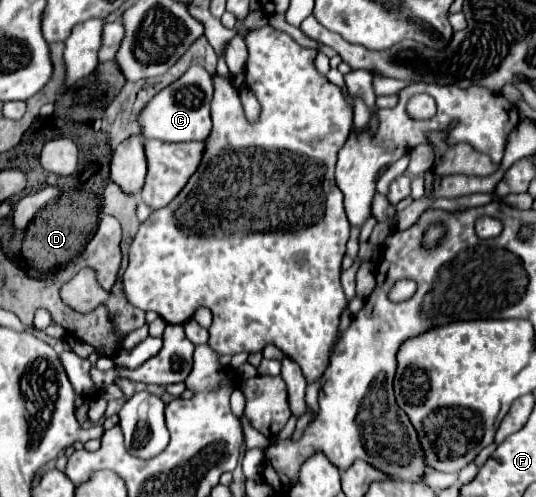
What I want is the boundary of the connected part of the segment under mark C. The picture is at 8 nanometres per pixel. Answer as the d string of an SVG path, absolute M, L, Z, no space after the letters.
M198 66L186 70L186 74L156 94L150 104L140 112L142 134L144 138L154 138L162 142L204 142L210 136L212 120L210 120L210 100L214 96L212 76Z

